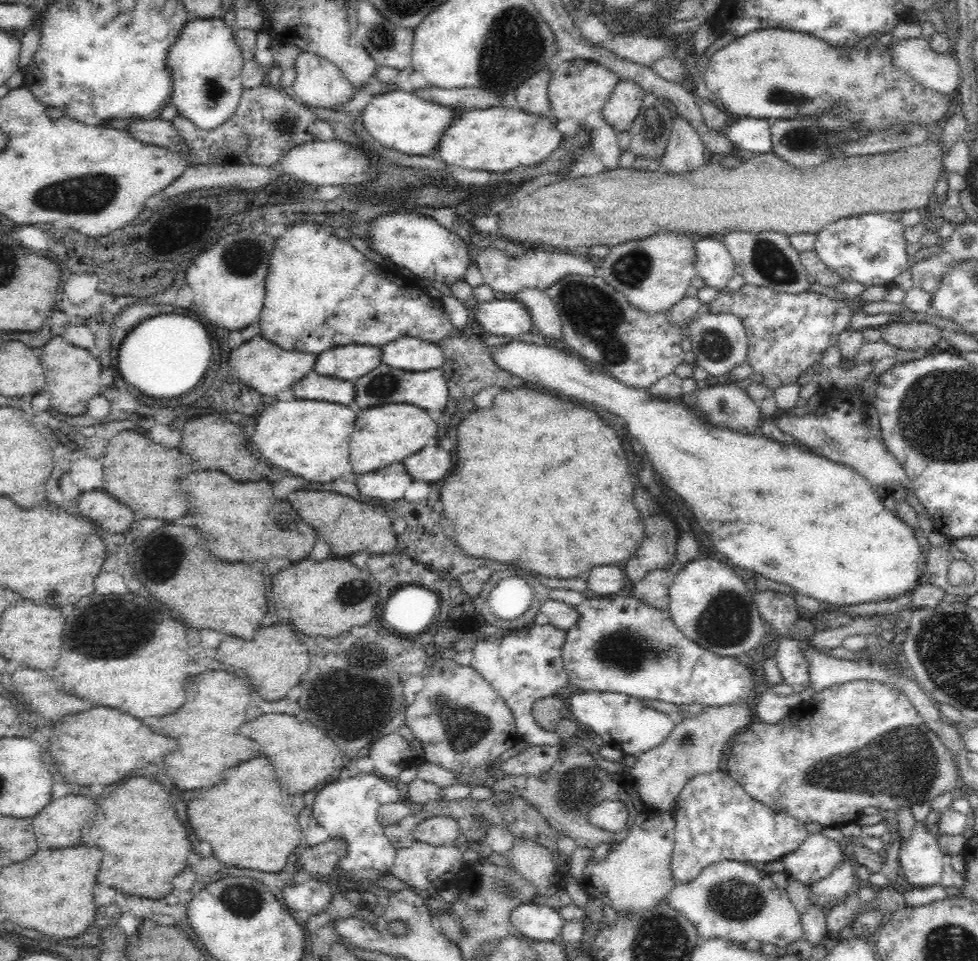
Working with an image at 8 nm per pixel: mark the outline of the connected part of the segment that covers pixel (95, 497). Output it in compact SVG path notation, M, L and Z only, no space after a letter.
M98 490L84 492L78 500L78 508L82 518L88 518L96 528L103 528L114 534L128 530L130 524L137 519L128 506L120 504L110 494Z

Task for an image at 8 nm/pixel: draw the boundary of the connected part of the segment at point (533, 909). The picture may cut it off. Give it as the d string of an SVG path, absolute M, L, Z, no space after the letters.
M522 903L510 912L510 922L534 942L550 942L561 934L565 920L552 906Z

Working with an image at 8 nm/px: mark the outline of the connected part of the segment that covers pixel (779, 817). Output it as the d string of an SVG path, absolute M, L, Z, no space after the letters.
M722 770L697 774L689 778L680 791L672 811L675 822L675 844L670 868L676 884L694 880L706 865L711 865L716 861L736 859L737 861L754 862L763 867L765 863L780 860L785 854L799 849L810 834L806 831L806 822L800 822L789 814L779 812L754 800Z

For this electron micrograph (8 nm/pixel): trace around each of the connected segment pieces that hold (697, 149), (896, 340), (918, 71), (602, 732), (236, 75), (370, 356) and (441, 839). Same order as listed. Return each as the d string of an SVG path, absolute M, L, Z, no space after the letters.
M672 118L671 137L659 168L668 173L681 173L701 167L710 160L700 135L686 118Z
M906 320L906 322L890 322L881 328L881 340L901 348L916 351L935 346L942 337L942 329L924 322Z
M919 37L909 40L898 40L888 44L896 69L904 69L924 87L942 94L954 95L962 82L962 73L957 56L953 51L946 54L934 52L928 38Z
M572 690L565 696L572 718L592 728L606 746L617 748L624 755L636 756L660 744L672 732L675 725L668 714L649 707L642 701L624 693L600 691Z
M191 17L182 31L166 56L166 67L172 71L170 102L178 115L190 119L198 128L213 129L224 124L238 108L243 89L240 78L243 54L224 18Z
M336 346L317 354L314 370L324 376L336 376L342 380L352 381L370 370L374 370L382 360L381 347L376 346Z
M431 816L422 820L414 827L416 841L433 845L455 844L460 833L460 825L452 816Z

